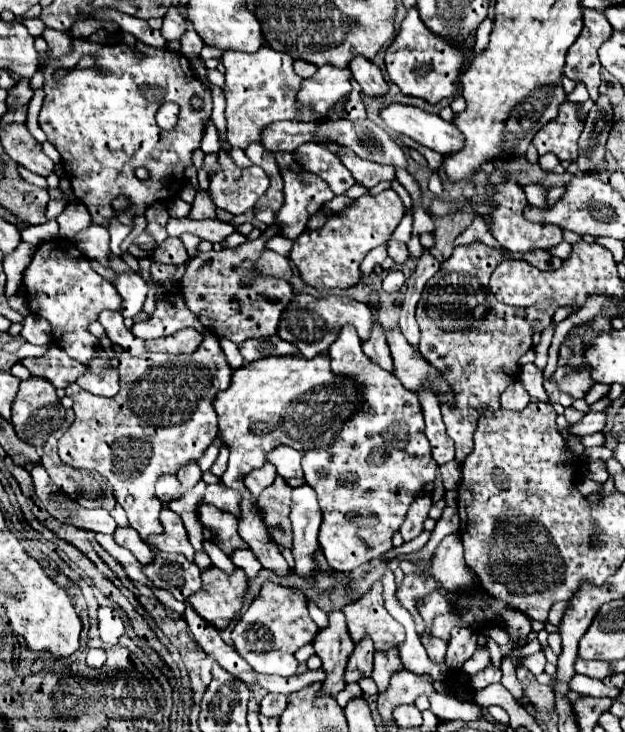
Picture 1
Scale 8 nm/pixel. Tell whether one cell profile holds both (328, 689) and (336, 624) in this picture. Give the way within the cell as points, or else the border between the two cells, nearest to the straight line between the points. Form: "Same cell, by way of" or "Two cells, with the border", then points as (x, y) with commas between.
Same cell, by way of (336, 676), (336, 661)

